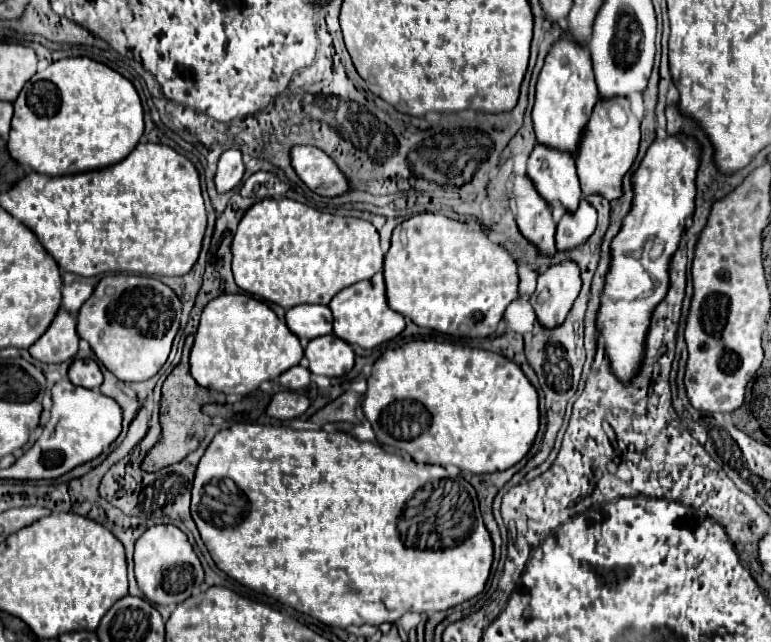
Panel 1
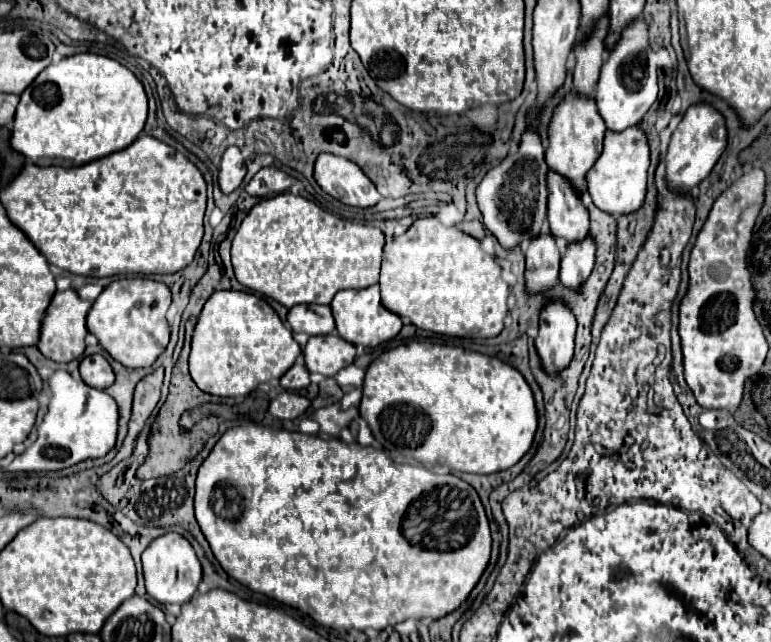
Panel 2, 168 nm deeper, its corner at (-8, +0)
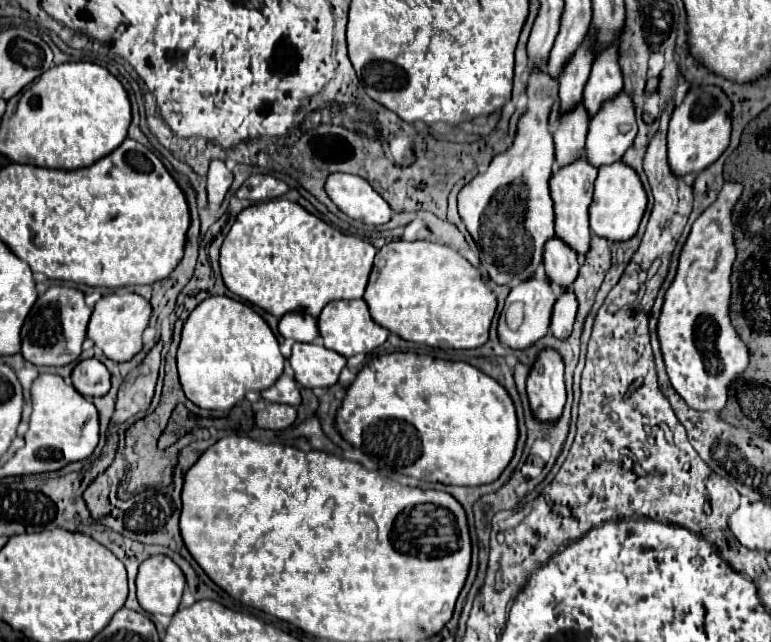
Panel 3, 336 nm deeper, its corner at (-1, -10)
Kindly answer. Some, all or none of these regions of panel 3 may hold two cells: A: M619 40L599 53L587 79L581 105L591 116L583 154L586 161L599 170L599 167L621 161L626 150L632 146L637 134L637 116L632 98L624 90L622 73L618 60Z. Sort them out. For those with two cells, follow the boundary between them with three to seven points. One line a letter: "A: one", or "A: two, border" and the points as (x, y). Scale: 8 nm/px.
A: two, border (623, 88), (613, 98), (604, 102), (597, 112), (591, 116)

